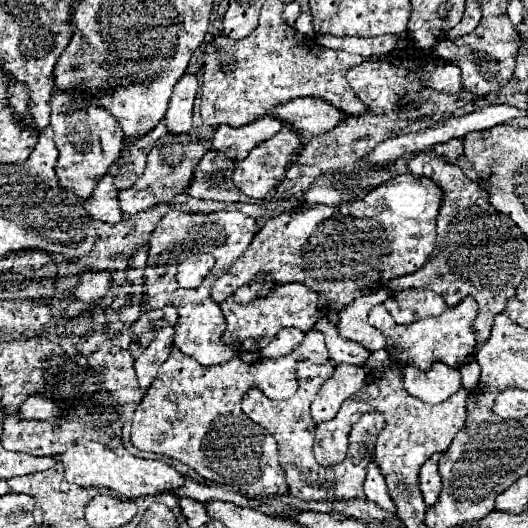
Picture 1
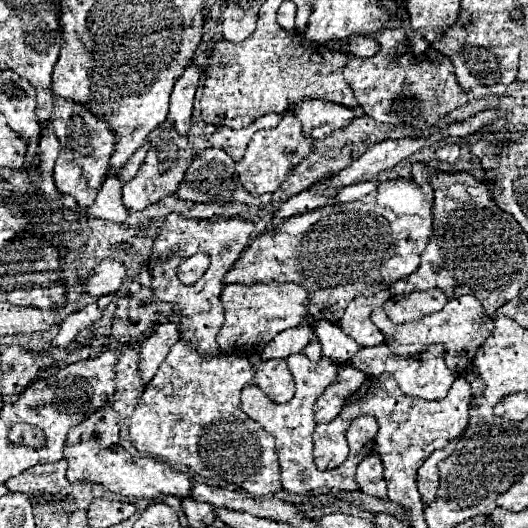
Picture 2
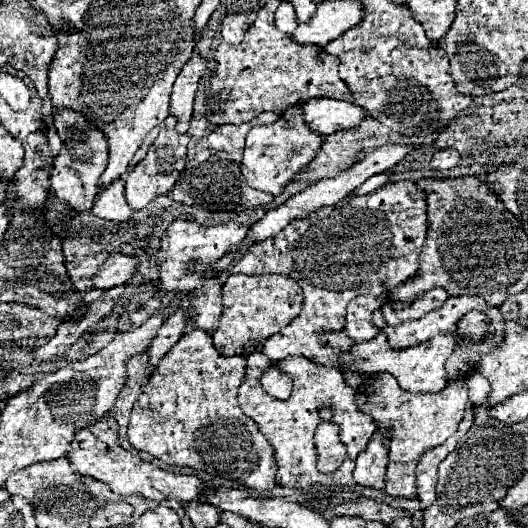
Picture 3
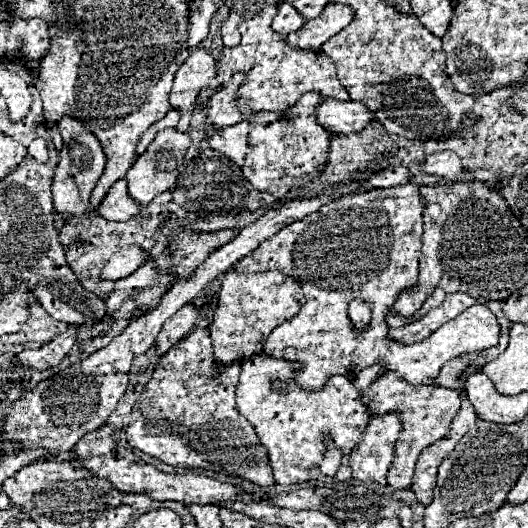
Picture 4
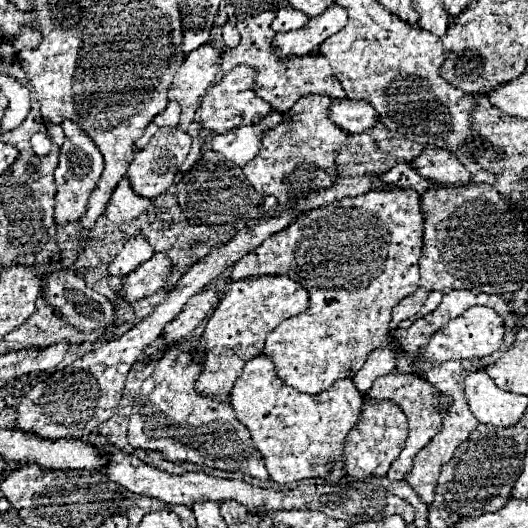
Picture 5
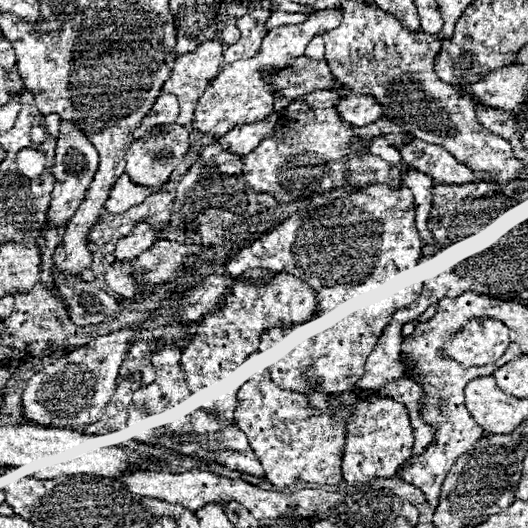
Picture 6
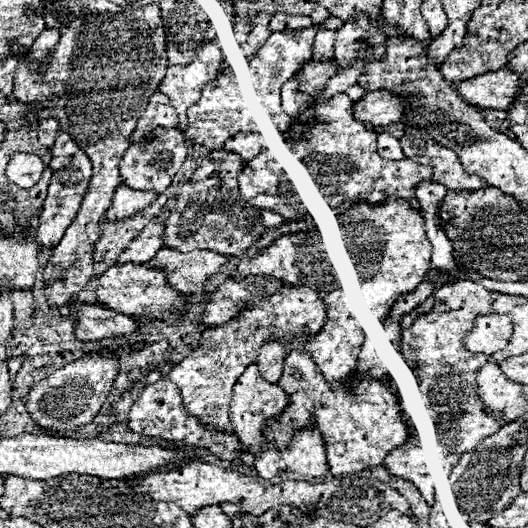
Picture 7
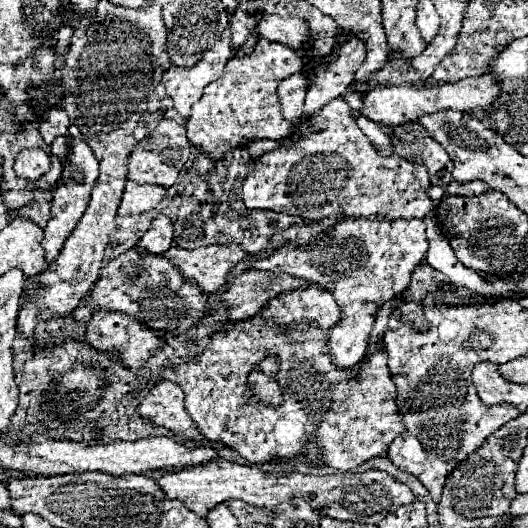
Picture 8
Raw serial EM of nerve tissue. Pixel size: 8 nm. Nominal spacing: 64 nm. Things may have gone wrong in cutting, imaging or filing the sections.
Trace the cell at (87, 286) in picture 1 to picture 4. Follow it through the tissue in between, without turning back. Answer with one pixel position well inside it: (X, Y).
(128, 260)

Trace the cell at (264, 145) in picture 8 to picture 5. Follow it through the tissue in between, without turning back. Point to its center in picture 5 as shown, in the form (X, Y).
(241, 144)

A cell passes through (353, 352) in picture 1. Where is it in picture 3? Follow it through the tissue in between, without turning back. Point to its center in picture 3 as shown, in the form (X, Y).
(332, 340)

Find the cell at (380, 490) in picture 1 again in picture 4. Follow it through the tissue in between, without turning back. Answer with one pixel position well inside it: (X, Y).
(371, 460)

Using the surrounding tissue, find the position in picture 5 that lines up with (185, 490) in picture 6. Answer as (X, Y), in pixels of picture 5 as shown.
(184, 488)

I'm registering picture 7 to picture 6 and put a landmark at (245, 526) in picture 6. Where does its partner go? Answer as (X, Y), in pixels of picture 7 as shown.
(236, 524)

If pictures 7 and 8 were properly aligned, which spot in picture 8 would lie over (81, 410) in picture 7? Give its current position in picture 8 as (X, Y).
(86, 408)

